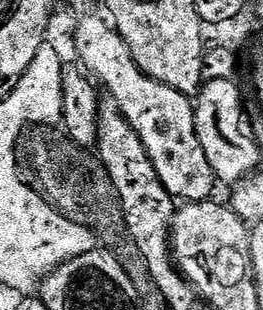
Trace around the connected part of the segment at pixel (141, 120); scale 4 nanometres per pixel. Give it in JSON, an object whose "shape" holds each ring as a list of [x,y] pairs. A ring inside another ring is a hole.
{"shape":[[[105,16],[102,17],[86,17],[74,29],[74,49],[78,52],[79,59],[77,58],[77,60],[80,62],[81,68],[103,90],[106,88],[110,92],[107,93],[109,100],[117,103],[124,119],[128,119],[128,123],[136,131],[136,135],[140,135],[144,147],[152,159],[152,167],[156,167],[156,175],[160,179],[160,183],[164,183],[164,187],[170,192],[171,197],[182,203],[211,200],[215,196],[216,178],[208,163],[208,155],[204,155],[204,147],[200,147],[200,139],[196,135],[194,105],[191,98],[185,97],[180,91],[176,91],[164,83],[153,81],[147,73],[140,71],[140,67],[132,59],[118,30]]]}

